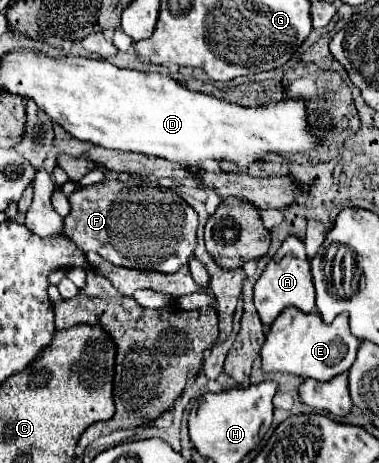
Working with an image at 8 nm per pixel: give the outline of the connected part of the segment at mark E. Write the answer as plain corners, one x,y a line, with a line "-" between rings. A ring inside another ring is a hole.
288,306
280,312
280,316
270,324
266,332
266,340
262,344
262,370
264,372
286,372
296,374
300,378
314,378
326,382
336,374
348,372
360,340
350,332
348,314
338,314
334,324
326,324
318,312
300,312
294,306

